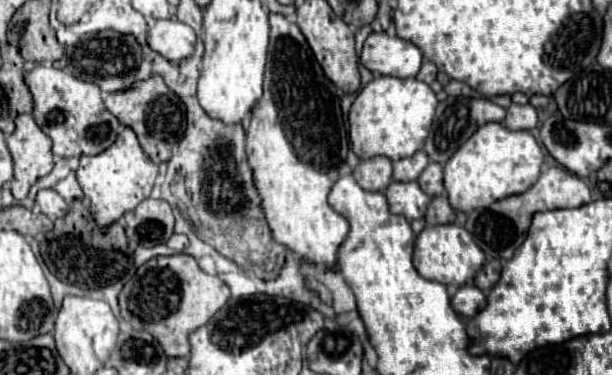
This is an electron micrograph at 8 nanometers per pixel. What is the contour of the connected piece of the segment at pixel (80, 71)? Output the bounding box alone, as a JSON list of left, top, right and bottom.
[70,31,142,91]

